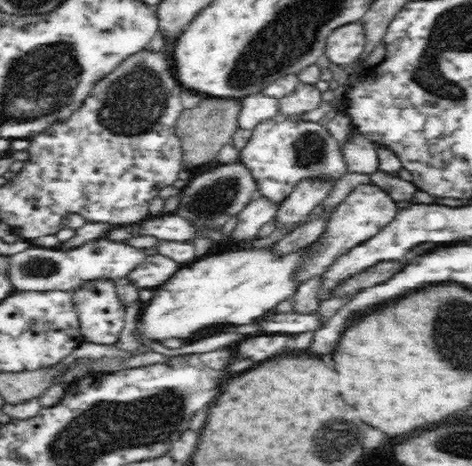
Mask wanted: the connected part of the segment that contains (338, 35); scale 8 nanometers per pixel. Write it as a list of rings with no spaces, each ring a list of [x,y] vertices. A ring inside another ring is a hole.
[[[359,22],[334,28],[327,38],[325,54],[333,64],[353,64],[365,48],[366,36]]]

